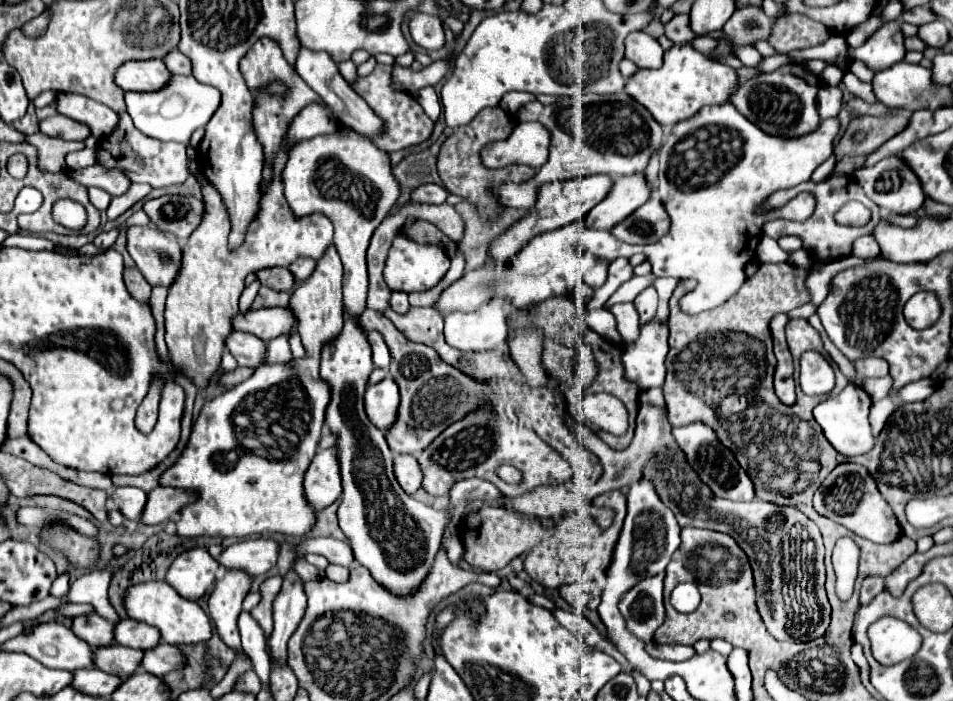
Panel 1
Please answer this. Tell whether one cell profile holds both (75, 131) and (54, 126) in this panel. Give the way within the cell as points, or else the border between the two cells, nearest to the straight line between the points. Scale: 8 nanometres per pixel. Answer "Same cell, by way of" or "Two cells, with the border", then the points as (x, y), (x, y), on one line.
Same cell, by way of (64, 126)

